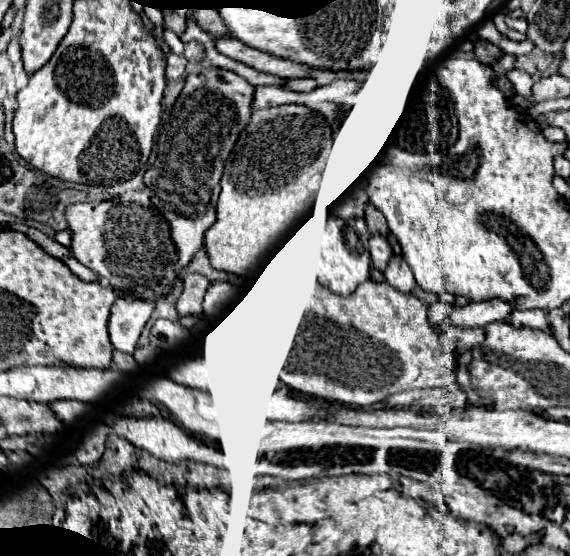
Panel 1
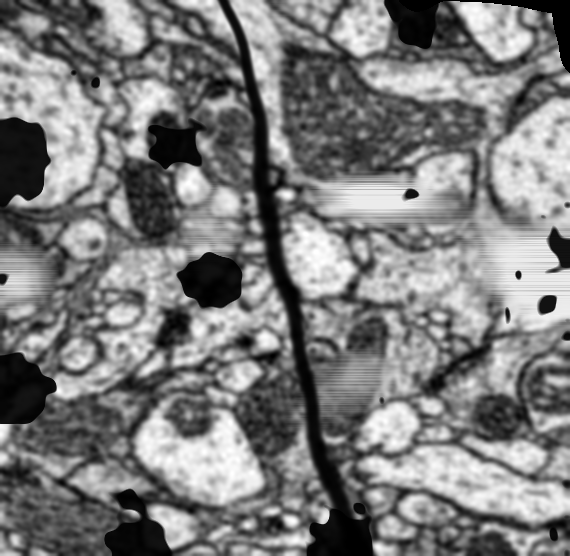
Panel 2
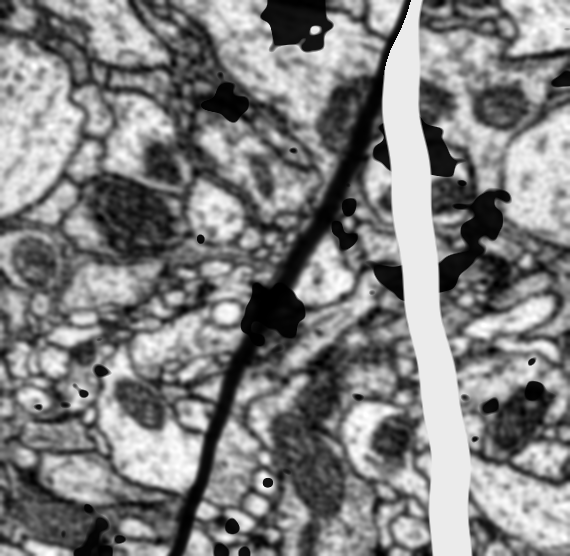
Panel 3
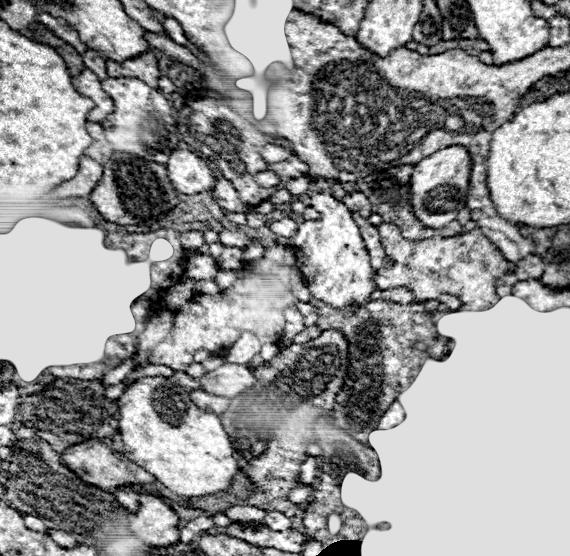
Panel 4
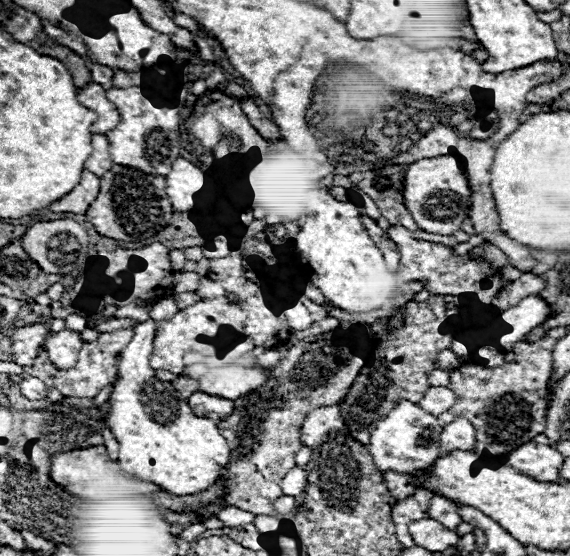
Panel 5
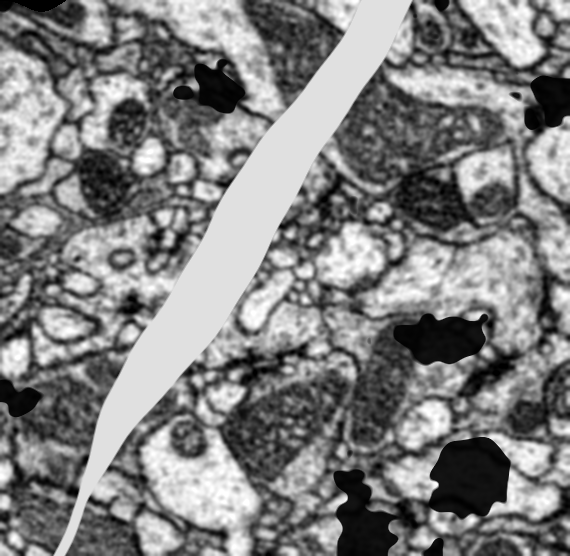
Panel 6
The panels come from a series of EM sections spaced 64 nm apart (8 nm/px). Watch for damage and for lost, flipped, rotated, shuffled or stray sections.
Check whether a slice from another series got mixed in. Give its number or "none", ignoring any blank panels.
1

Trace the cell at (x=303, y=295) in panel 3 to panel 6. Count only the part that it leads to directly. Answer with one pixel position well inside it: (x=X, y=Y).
(x=344, y=260)

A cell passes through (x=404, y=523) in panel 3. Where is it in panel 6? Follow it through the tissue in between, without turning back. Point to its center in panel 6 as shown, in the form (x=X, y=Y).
(x=423, y=537)

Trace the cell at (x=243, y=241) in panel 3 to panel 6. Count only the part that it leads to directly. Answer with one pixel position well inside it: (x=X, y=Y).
(x=183, y=170)

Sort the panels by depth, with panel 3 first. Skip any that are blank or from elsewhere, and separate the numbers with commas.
3, 5, 4, 2, 6

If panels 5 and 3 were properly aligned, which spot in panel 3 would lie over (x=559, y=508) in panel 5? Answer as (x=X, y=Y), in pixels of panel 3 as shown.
(x=554, y=506)

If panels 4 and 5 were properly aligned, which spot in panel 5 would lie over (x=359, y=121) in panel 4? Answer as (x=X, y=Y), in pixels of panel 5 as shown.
(x=351, y=114)

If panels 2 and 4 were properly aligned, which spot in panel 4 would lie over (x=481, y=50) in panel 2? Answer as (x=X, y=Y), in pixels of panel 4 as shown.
(x=491, y=43)

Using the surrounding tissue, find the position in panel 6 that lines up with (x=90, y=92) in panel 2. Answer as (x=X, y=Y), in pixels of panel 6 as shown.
(x=62, y=90)

